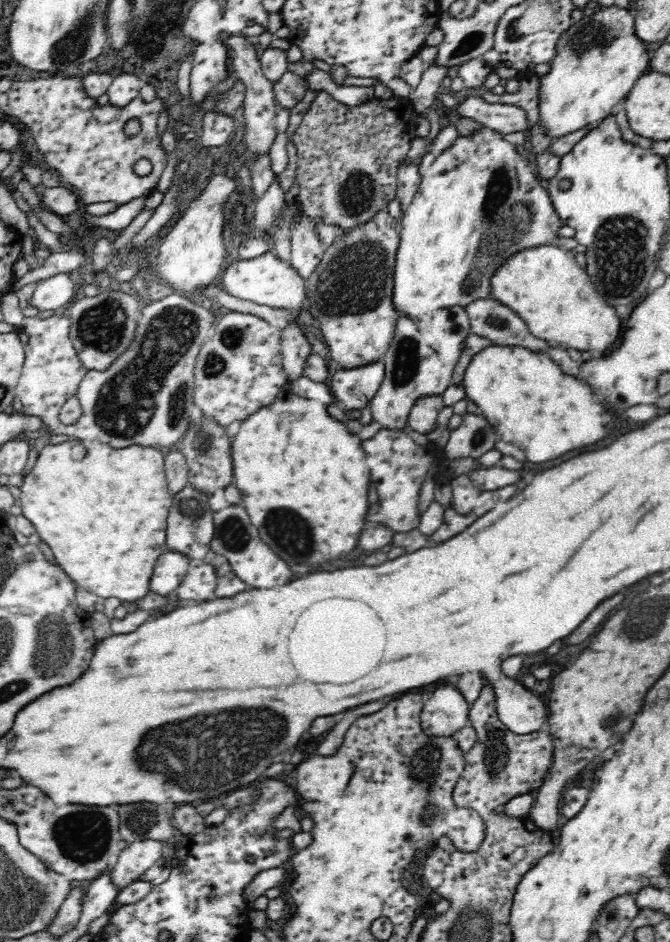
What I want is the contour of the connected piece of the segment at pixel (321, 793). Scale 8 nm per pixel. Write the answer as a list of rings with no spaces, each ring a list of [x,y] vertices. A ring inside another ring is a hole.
[[[309,754],[296,769],[294,791],[304,802],[326,802],[336,792],[346,790],[352,772],[354,766],[336,754],[327,757]]]

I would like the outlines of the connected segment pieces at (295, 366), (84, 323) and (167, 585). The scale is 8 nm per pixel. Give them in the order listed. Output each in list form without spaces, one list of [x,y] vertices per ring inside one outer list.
[[[290,323],[281,329],[282,342],[281,353],[283,367],[289,378],[300,378],[306,358],[310,355],[310,343],[300,332],[298,325]]]
[[[105,291],[94,297],[85,296],[81,300],[72,301],[63,312],[70,319],[69,336],[78,359],[87,370],[104,370],[132,342],[140,303],[121,291]]]
[[[166,552],[158,558],[154,566],[154,574],[150,578],[150,593],[167,597],[180,586],[186,576],[189,560],[180,552]]]

